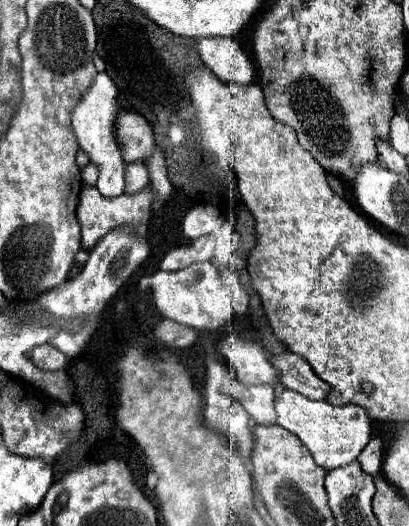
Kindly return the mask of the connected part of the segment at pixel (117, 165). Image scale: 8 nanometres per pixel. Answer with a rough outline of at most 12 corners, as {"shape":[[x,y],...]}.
{"shape":[[99,72],[75,106],[79,142],[99,166],[97,190],[121,196],[117,88]]}

